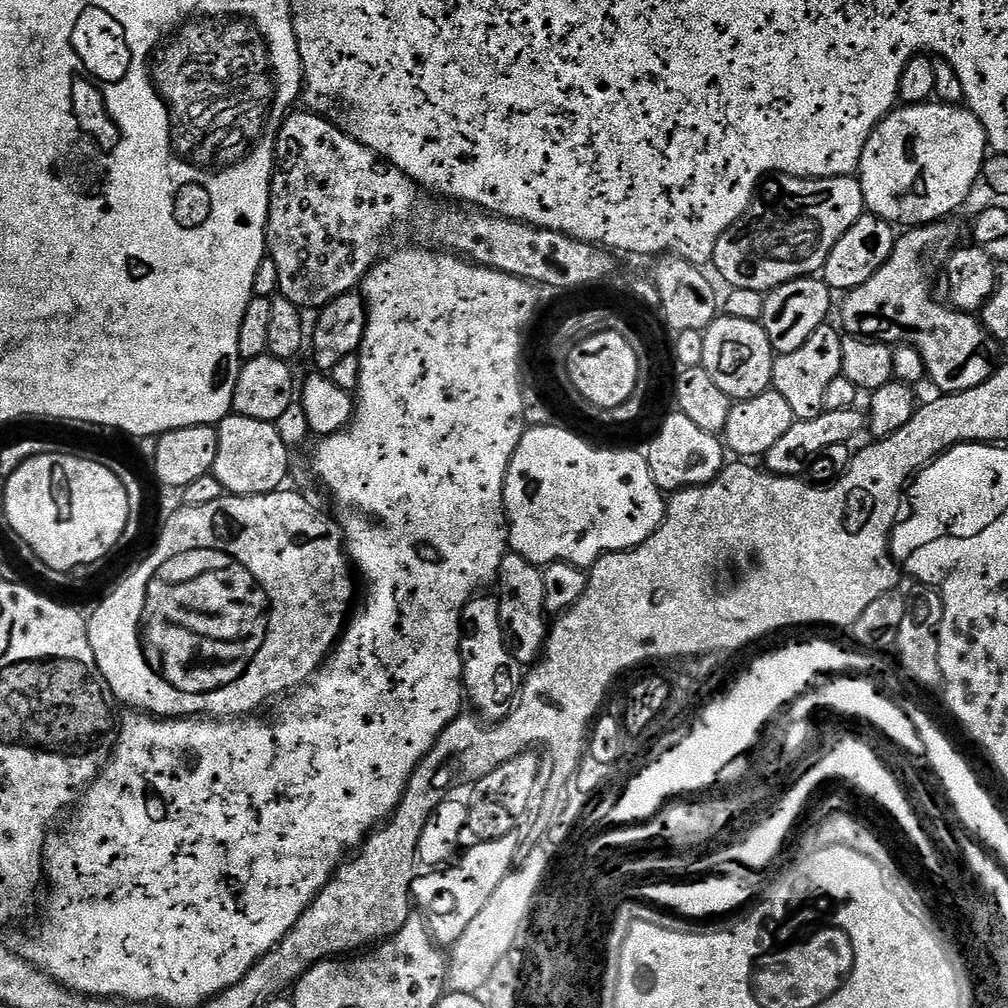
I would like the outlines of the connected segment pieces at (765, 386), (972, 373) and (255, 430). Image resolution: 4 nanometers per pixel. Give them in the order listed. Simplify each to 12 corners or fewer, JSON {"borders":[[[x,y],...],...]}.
{"borders":[[[717,315],[702,367],[733,400],[772,388],[764,325]],[[945,218],[901,231],[845,295],[848,336],[918,350],[944,394],[994,371],[975,315],[932,297],[961,243]],[[221,420],[212,475],[229,496],[270,494],[288,476],[273,422]]]}

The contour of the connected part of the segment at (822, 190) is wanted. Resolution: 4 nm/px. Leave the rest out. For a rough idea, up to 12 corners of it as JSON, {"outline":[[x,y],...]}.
{"outline":[[855,175],[760,181],[711,263],[767,294],[865,212]]}

